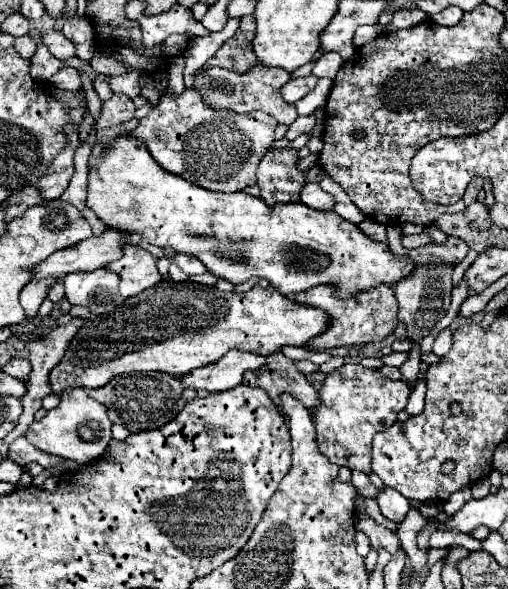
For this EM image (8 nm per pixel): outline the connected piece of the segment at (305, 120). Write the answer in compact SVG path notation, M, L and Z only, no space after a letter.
M310 114L310 116L298 116L290 126L288 126L288 132L286 132L286 140L294 140L296 136L300 136L300 134L304 134L304 132L312 132L312 128L314 128L314 122L316 122L316 118L314 118L314 114Z

